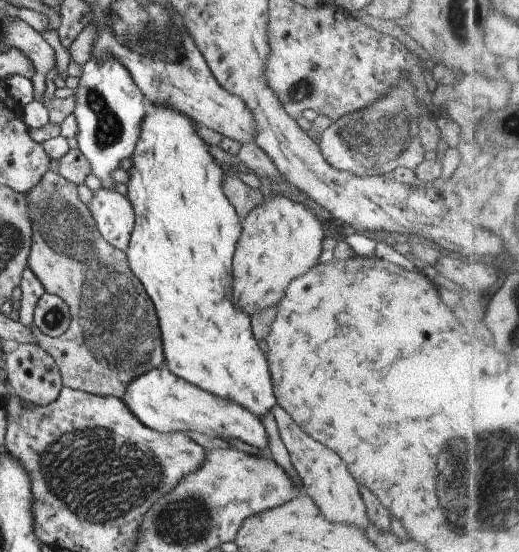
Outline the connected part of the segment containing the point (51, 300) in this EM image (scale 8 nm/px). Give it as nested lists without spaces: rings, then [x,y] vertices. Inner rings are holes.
[[[44,292],[35,303],[32,322],[42,334],[57,337],[64,333],[70,324],[67,305],[61,297]]]

